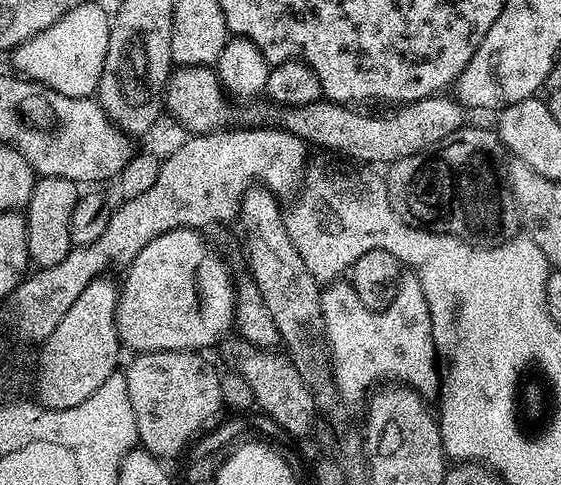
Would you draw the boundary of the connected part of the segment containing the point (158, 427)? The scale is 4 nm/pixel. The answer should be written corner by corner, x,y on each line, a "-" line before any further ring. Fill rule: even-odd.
140,352
124,369
132,414
136,414
138,444
156,457
185,453
186,443
190,439
191,443
215,419
213,416
223,411
222,376
202,356
198,352

